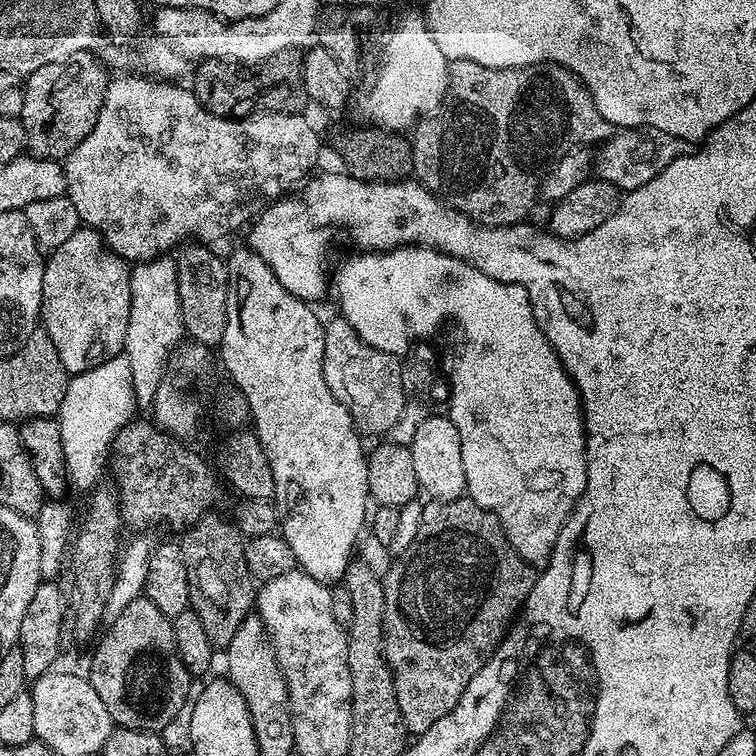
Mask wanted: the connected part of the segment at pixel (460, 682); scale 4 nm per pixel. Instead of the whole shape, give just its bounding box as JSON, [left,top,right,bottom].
[382,498,538,734]

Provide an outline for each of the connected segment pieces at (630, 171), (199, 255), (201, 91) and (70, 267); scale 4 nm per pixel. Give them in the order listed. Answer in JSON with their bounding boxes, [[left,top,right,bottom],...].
[[594,128,693,194],[175,242,228,350],[190,49,310,120],[40,226,130,374]]

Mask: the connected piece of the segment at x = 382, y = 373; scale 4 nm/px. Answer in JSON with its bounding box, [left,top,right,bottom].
[324,318,406,437]

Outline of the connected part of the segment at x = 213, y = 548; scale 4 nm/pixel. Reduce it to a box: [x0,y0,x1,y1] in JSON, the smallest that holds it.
[178,514,257,649]

